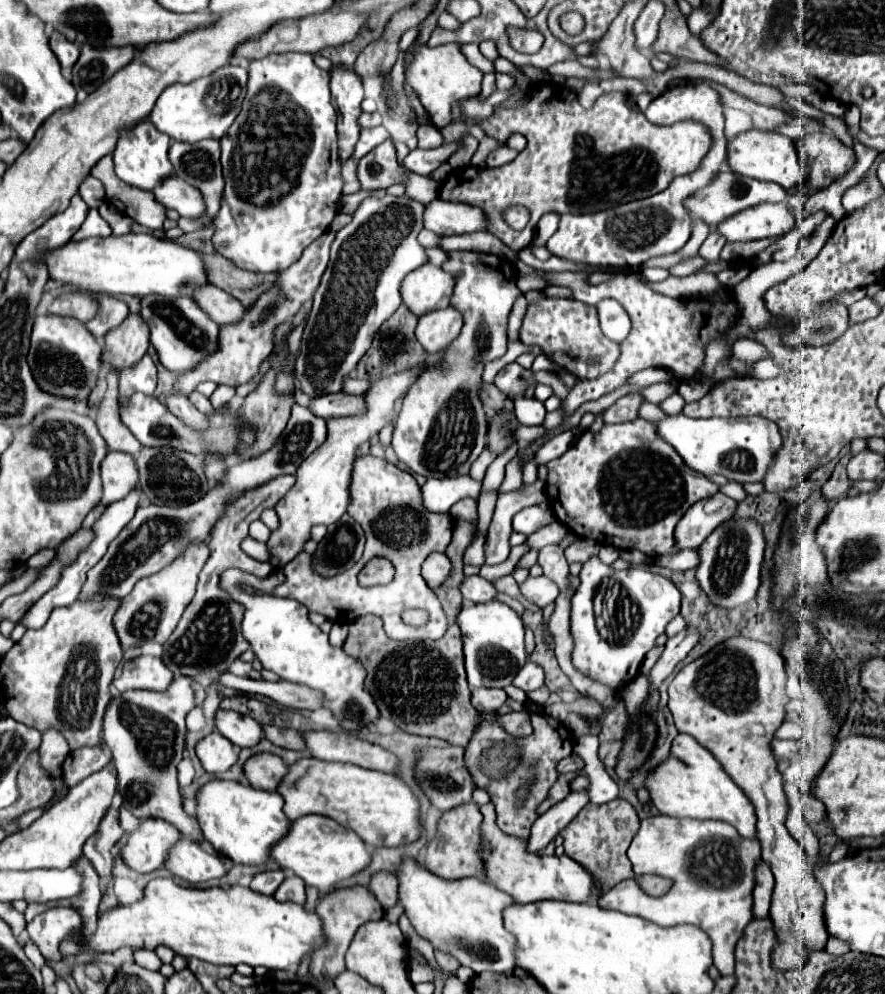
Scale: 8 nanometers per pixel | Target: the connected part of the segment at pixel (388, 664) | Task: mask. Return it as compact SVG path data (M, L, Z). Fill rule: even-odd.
M457 520L453 526L453 540L447 548L447 558L453 564L447 582L435 590L443 610L449 620L449 630L441 640L427 642L397 642L387 638L383 624L377 616L361 616L349 624L349 636L343 650L357 656L365 670L365 686L375 698L375 704L383 718L393 720L401 730L419 736L435 736L447 740L455 746L467 746L479 726L479 712L471 706L471 690L467 686L465 662L463 662L463 642L461 630L457 626L457 616L463 606L461 584L463 576L463 552L475 538L475 524L467 520Z

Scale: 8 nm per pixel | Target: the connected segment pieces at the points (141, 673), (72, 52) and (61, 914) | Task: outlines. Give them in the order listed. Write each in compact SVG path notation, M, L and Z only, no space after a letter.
M139 656L123 664L123 674L121 678L113 680L113 686L119 692L127 692L127 690L161 692L161 690L167 690L167 686L171 686L173 680L175 680L173 672L163 664L161 658Z
M57 30L51 34L49 44L51 44L51 50L55 52L55 56L59 58L63 70L71 70L73 64L77 62L77 58L79 58L79 46L73 44L73 42L69 42L69 40L67 40L63 34L59 34Z
M51 908L39 914L31 924L27 924L27 934L39 946L45 960L61 962L67 960L61 954L61 942L65 938L79 938L81 916L71 908Z

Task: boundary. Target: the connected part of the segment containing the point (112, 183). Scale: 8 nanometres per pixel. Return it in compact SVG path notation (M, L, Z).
M105 156L101 158L93 168L91 176L99 178L105 186L107 200L109 202L119 202L125 208L125 214L131 216L137 224L157 230L163 226L165 220L165 206L155 200L155 196L147 190L139 190L135 186L127 186L123 180L117 178L113 170L113 158Z

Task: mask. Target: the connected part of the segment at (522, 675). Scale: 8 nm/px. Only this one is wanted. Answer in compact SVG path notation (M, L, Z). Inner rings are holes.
M527 662L523 666L523 670L519 670L519 674L515 676L513 686L521 688L523 692L533 692L533 690L537 690L537 688L543 686L543 678L545 678L543 668L537 666L537 664L533 664L533 662Z

